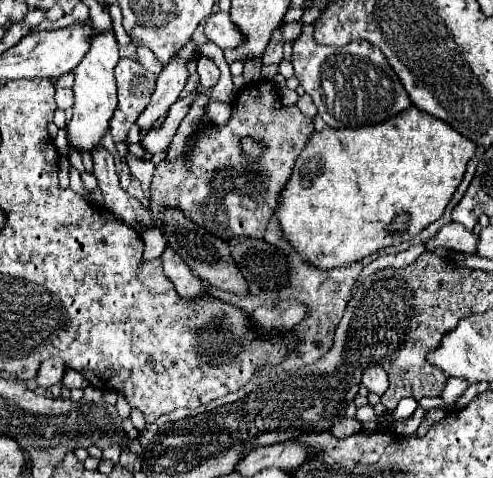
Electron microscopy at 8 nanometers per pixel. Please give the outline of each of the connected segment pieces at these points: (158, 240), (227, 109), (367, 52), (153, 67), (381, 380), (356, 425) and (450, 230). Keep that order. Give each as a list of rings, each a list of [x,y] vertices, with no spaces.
[[[151,227],[141,234],[144,242],[143,260],[149,261],[159,258],[167,243],[161,231],[157,227]]]
[[[215,102],[213,104],[215,108],[211,108],[211,120],[215,122],[215,124],[225,124],[227,120],[229,120],[229,116],[231,116],[231,104],[223,104],[223,102]]]
[[[301,34],[293,44],[291,62],[297,80],[313,98],[319,116],[331,128],[359,128],[381,124],[383,120],[391,120],[411,106],[409,94],[389,66],[387,58],[367,40],[355,40],[347,46],[337,48],[317,44],[311,34]]]
[[[139,48],[139,50],[137,50],[137,60],[139,60],[149,72],[153,72],[155,76],[161,74],[161,62],[159,62],[147,48]]]
[[[371,366],[363,374],[363,384],[365,384],[365,388],[369,392],[375,392],[377,396],[383,396],[385,390],[387,390],[387,386],[389,386],[387,372],[383,372],[383,368],[379,368],[379,366]]]
[[[343,418],[343,420],[335,422],[335,428],[331,432],[333,432],[335,438],[347,438],[347,436],[353,436],[353,434],[361,432],[361,422],[351,420],[351,418]]]
[[[449,222],[445,224],[431,240],[427,240],[429,248],[449,248],[449,250],[457,250],[457,252],[467,252],[467,254],[477,254],[477,234],[473,234],[471,230],[463,228],[457,222]]]

